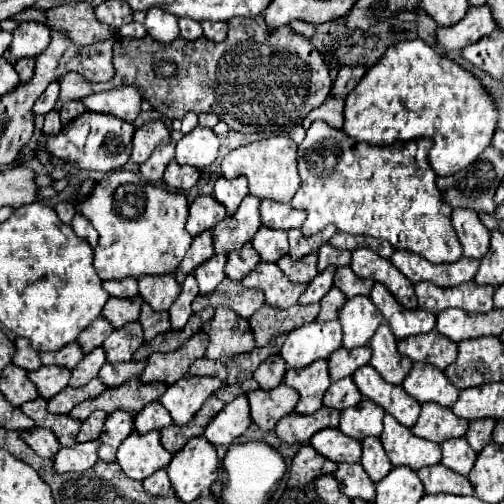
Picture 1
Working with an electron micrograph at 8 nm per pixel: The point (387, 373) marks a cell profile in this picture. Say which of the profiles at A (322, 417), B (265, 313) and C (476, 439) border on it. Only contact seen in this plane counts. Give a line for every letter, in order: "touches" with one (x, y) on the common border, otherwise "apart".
A: apart
B: apart
C: apart

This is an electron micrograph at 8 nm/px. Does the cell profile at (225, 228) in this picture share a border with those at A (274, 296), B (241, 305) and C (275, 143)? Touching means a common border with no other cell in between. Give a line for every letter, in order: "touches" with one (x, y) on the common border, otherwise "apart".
A: apart
B: apart
C: touches (255, 196)

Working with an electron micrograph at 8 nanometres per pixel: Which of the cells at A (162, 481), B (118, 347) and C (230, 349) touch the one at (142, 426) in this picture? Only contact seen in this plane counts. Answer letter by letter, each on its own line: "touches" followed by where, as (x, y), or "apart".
A: apart
B: apart
C: apart

